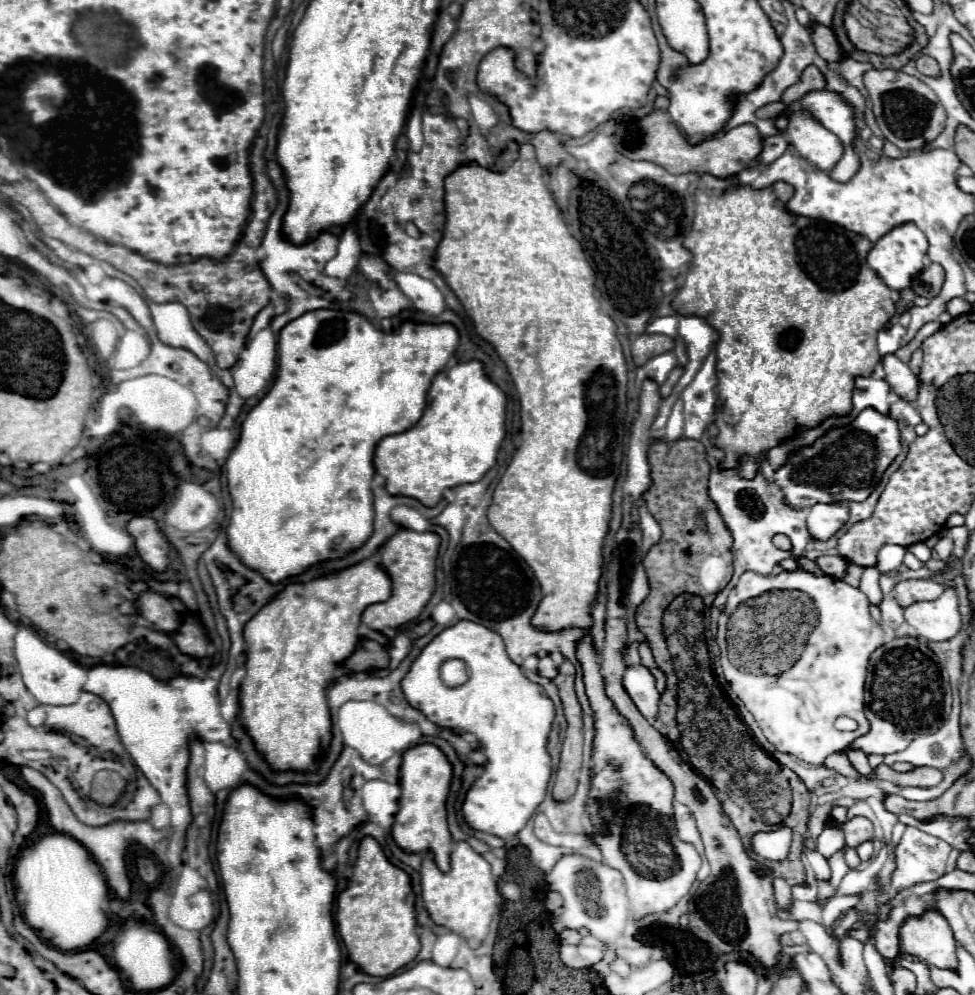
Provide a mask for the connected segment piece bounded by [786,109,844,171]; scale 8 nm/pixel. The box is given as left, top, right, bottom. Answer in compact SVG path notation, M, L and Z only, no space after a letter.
M792 109L788 119L790 123L786 139L794 151L816 169L832 171L844 151L838 137L834 137L834 133L824 129L802 109Z

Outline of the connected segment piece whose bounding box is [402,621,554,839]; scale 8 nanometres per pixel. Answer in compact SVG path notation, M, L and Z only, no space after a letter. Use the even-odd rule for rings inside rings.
M458 621L456 625L444 629L440 635L436 635L416 657L416 661L410 665L410 671L402 679L402 691L406 701L420 709L432 723L440 727L450 729L464 729L478 737L482 751L488 757L488 763L484 765L484 773L476 779L476 783L466 793L462 813L464 819L472 829L510 839L514 837L532 817L536 807L544 801L546 787L552 775L552 761L546 751L548 735L554 721L554 705L544 693L544 689L532 681L528 681L522 673L522 669L512 663L506 655L506 647L502 637L486 629L484 625L478 625L474 621ZM448 659L462 659L466 663L468 681L460 687L446 687L440 681L440 665Z

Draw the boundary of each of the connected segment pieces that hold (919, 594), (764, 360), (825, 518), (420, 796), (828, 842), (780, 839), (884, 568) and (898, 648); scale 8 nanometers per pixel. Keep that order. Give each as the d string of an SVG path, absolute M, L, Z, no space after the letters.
M908 579L900 581L894 587L894 597L898 605L904 609L906 605L912 605L916 601L926 601L926 599L936 599L944 591L942 583L936 583L932 579L928 581L918 581L918 579Z
M776 183L768 189L754 191L750 187L732 187L724 193L718 191L704 191L698 189L694 195L696 211L694 211L694 223L692 231L684 237L682 245L692 253L692 263L688 269L688 275L678 289L676 297L672 299L672 309L678 315L698 315L702 317L710 327L714 327L720 335L716 343L716 375L718 375L718 387L720 395L716 401L716 417L714 425L720 427L718 435L714 439L714 445L724 451L724 459L720 463L722 469L734 469L740 467L740 477L754 477L758 473L758 457L766 453L768 449L780 445L782 441L796 435L798 429L812 429L820 425L828 417L844 417L852 411L852 389L854 389L854 377L866 377L872 375L874 367L880 363L880 353L876 349L876 333L892 319L896 313L892 291L888 285L866 265L866 255L872 249L872 243L856 233L850 233L842 227L836 227L826 221L818 219L806 219L806 217L794 217L786 213L786 201L792 195L792 187L788 183Z
M838 501L838 503L818 503L810 507L808 513L808 531L816 539L830 539L846 521L850 515L850 505L848 501Z
M432 743L414 745L402 755L400 765L400 809L394 817L392 837L404 851L430 851L436 853L436 865L442 871L450 869L450 853L454 847L448 819L446 819L446 799L452 783L452 763L444 751Z
M832 819L830 823L826 823L822 835L818 837L818 841L816 841L816 851L818 851L822 857L830 857L834 855L834 853L842 851L844 845L846 845L846 843L844 843L842 823L838 823L838 821Z
M778 825L774 827L772 833L756 833L752 847L754 853L760 857L766 857L770 861L780 861L788 855L790 841L792 841L792 831Z
M884 545L884 547L878 551L878 563L876 563L878 571L880 571L880 573L896 571L896 569L902 565L904 553L906 553L906 549L900 547L900 545Z
M894 637L872 653L866 677L866 717L872 727L868 735L858 737L850 745L850 751L846 751L850 763L860 775L872 775L866 755L890 755L902 751L912 743L912 739L916 739L916 735L930 733L938 727L944 711L940 669L942 665L928 643L916 637Z

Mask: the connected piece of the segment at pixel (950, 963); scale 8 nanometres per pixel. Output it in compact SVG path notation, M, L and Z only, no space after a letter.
M926 911L920 917L908 917L900 927L900 937L908 955L916 955L938 969L958 967L954 933L938 911Z

